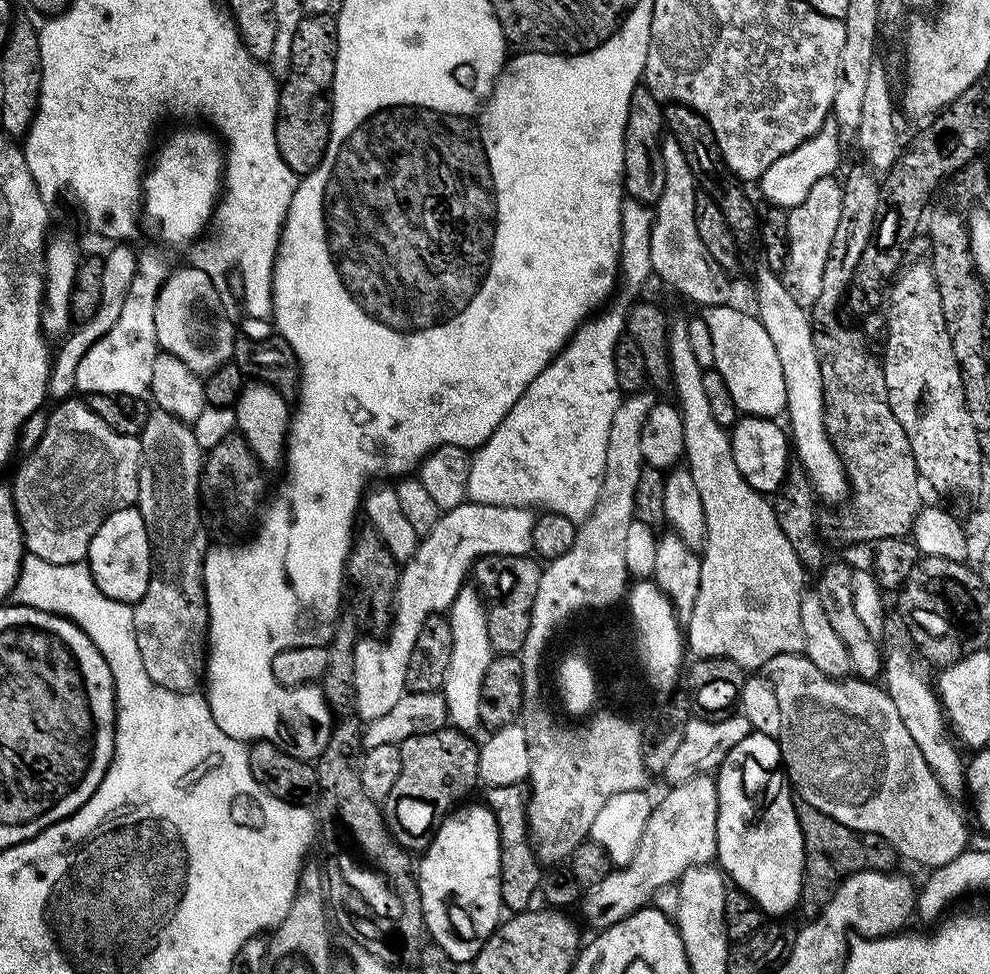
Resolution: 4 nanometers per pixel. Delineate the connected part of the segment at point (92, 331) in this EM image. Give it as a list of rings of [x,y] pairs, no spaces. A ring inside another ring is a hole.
[[[116,242],[111,245],[108,256],[103,257],[102,266],[102,298],[98,298],[98,310],[89,320],[81,320],[59,341],[60,350],[55,351],[52,361],[52,372],[48,375],[48,396],[53,401],[59,402],[69,399],[76,392],[76,375],[78,374],[78,362],[86,358],[86,350],[94,346],[118,322],[118,314],[122,314],[122,306],[126,306],[126,294],[136,277],[137,249],[131,248],[131,243]]]

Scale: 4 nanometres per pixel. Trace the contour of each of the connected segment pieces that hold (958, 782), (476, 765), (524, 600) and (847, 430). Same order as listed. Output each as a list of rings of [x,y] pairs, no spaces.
[[[894,646],[885,651],[882,682],[889,698],[897,707],[906,730],[909,730],[914,744],[918,746],[933,774],[938,778],[939,785],[948,796],[960,797],[961,793],[965,793],[967,785],[965,765],[963,759],[960,760],[959,747],[954,742],[953,745],[950,740],[952,736],[937,693],[933,687],[931,690],[921,672],[914,666],[906,649]]]
[[[452,726],[439,728],[430,734],[418,734],[406,738],[400,745],[400,757],[402,758],[402,770],[398,774],[398,782],[390,790],[390,794],[382,802],[384,820],[387,824],[389,834],[407,850],[423,850],[432,841],[432,831],[439,825],[445,816],[453,811],[454,805],[475,784],[478,784],[480,775],[480,754],[477,741],[472,741],[471,735],[463,731],[457,731]]]
[[[531,555],[481,556],[476,561],[474,584],[486,597],[489,642],[493,653],[516,654],[523,649],[530,630],[530,614],[534,610],[534,594],[538,594],[541,571],[541,565]]]
[[[864,162],[854,165],[845,174],[844,180],[842,176],[838,230],[834,230],[834,242],[830,242],[822,294],[818,294],[818,302],[810,309],[813,325],[819,326],[813,334],[813,342],[822,372],[825,430],[848,477],[853,506],[848,512],[852,521],[848,542],[852,544],[873,544],[882,538],[903,536],[913,527],[913,521],[922,509],[922,484],[906,430],[902,430],[898,418],[894,418],[894,410],[890,410],[884,365],[868,353],[864,336],[858,329],[847,328],[836,321],[836,311],[840,304],[842,308],[848,285],[854,278],[854,268],[858,266],[862,249],[866,247],[866,242],[870,242],[870,234],[874,230],[880,186],[877,173]]]

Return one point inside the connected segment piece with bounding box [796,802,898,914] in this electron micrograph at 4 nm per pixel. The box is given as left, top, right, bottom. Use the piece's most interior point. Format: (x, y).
(831, 851)

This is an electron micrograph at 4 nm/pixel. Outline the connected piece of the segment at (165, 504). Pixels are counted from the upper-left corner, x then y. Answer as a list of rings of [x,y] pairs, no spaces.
[[[159,410],[149,411],[146,418],[146,426],[141,430],[140,441],[140,477],[138,478],[138,494],[136,495],[136,504],[140,509],[142,518],[146,522],[146,534],[152,547],[152,577],[146,586],[146,594],[134,605],[132,613],[134,614],[134,634],[138,638],[138,651],[142,654],[142,666],[146,666],[146,674],[158,686],[166,690],[175,692],[191,692],[197,687],[196,683],[201,683],[202,677],[206,672],[206,649],[208,646],[208,603],[204,597],[204,556],[210,547],[208,532],[204,529],[204,512],[200,509],[200,496],[202,500],[202,477],[204,474],[205,449],[198,446],[198,438],[194,438],[191,427],[185,421],[172,416],[169,412]]]

